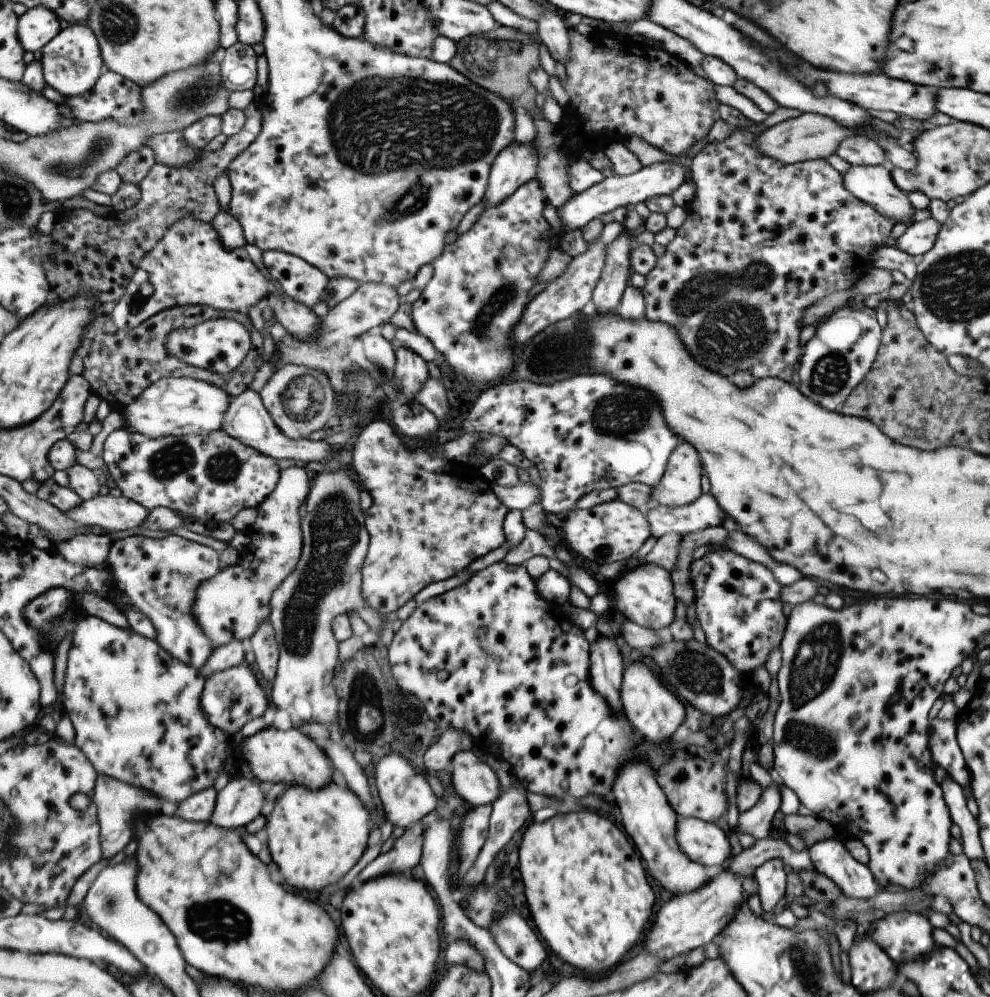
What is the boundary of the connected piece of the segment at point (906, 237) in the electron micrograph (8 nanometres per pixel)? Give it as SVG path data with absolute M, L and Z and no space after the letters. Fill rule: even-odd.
M932 217L921 222L913 221L905 232L895 240L894 248L918 259L933 246L940 226L941 224Z

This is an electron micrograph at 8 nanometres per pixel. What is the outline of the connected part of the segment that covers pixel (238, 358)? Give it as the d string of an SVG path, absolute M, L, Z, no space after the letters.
M234 319L209 320L193 328L181 328L179 332L169 335L167 344L171 354L185 360L188 365L205 368L221 376L232 376L238 372L243 360L250 356L251 348L255 348L251 332Z

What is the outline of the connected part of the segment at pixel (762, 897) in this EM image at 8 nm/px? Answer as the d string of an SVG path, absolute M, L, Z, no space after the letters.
M771 859L755 868L752 878L758 887L757 898L765 916L773 914L778 901L783 898L786 875L781 860Z

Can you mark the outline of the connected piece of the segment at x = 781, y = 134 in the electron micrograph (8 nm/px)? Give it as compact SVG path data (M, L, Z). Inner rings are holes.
M805 112L795 116L795 118L787 118L783 122L779 122L770 128L766 128L755 138L755 150L763 156L777 160L781 164L789 165L811 161L816 159L825 159L831 156L837 150L837 146L841 140L845 140L847 136L859 135L859 132L851 132L843 126L839 126L835 120L817 114L815 112Z

